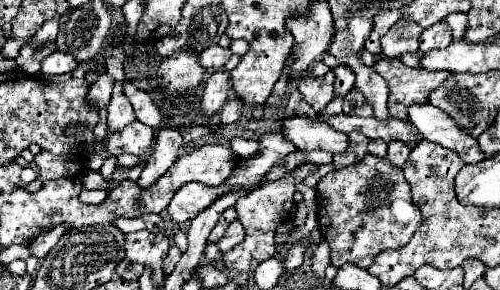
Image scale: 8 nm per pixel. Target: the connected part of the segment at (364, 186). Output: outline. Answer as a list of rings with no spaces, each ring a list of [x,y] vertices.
[[[366,154],[362,162],[326,174],[318,182],[316,192],[318,192],[318,230],[330,244],[330,262],[338,268],[344,264],[368,268],[374,262],[374,256],[380,254],[382,250],[394,250],[406,246],[406,242],[420,226],[420,210],[412,202],[410,186],[402,170],[392,166],[388,158],[374,158]]]

